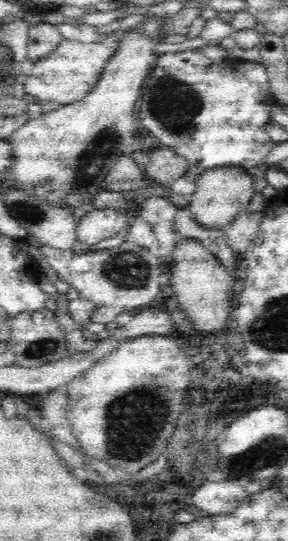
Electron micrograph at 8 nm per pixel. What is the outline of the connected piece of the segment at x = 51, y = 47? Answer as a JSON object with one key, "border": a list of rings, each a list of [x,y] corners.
{"border":[[[42,20],[42,22],[32,26],[29,30],[27,59],[34,63],[38,58],[46,57],[56,51],[62,42],[63,39],[57,26]]]}

